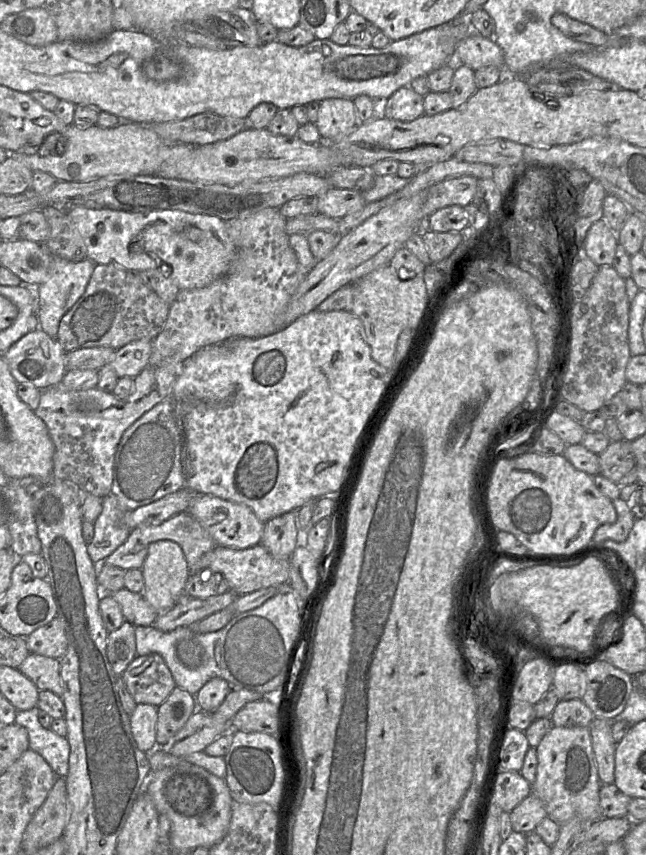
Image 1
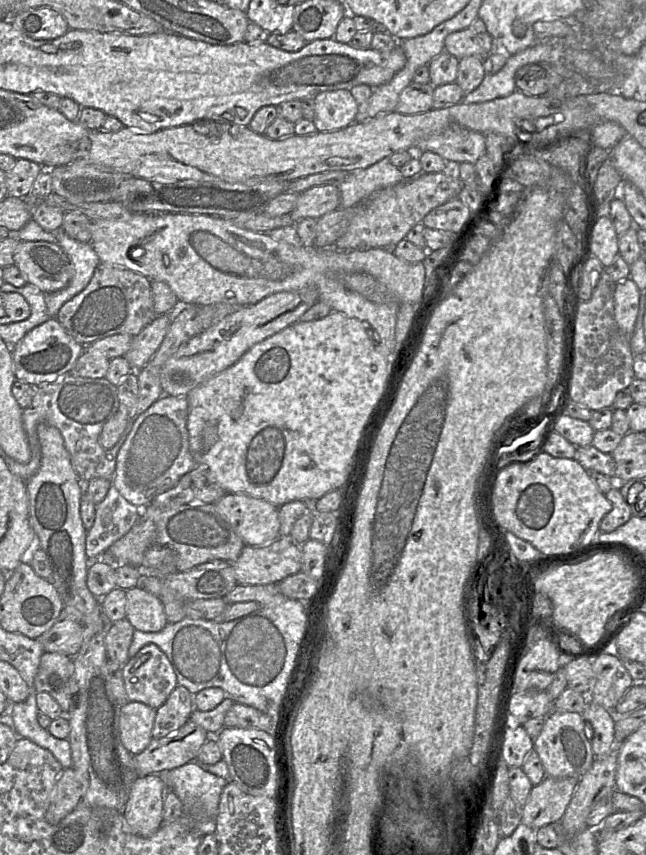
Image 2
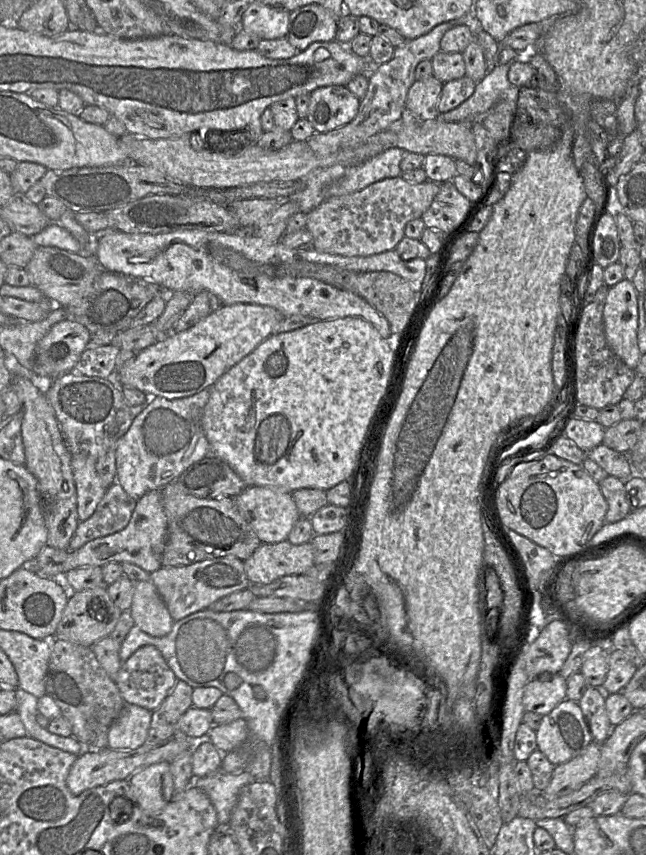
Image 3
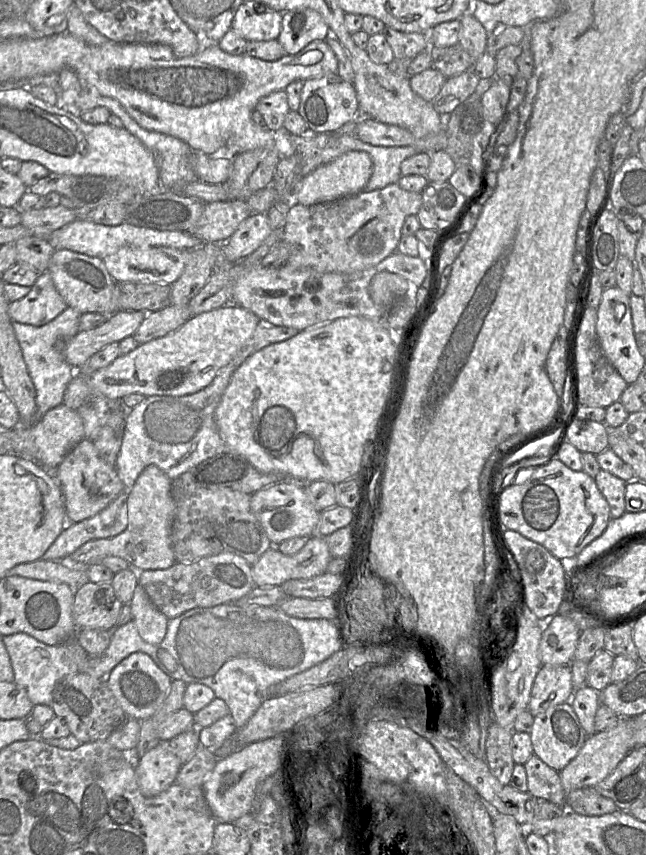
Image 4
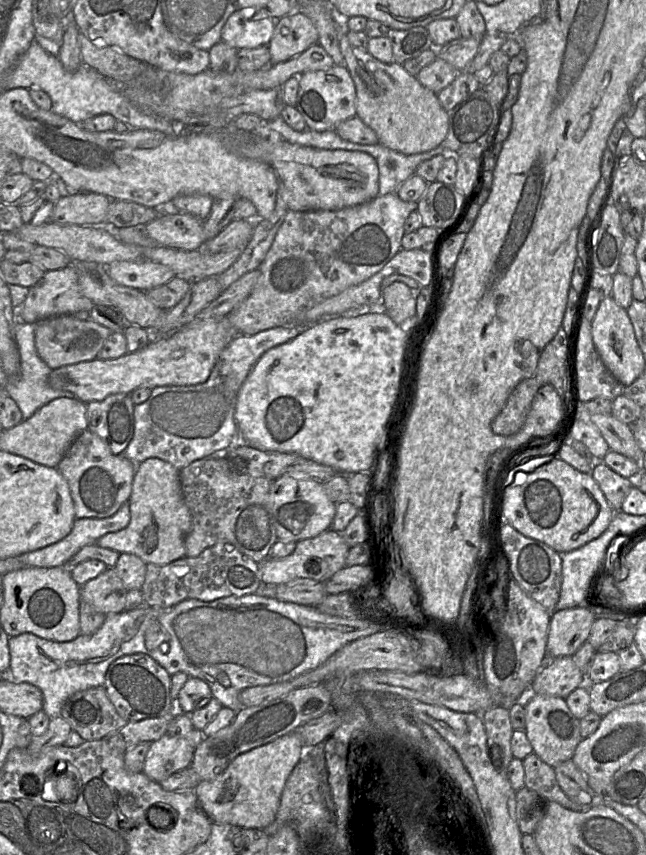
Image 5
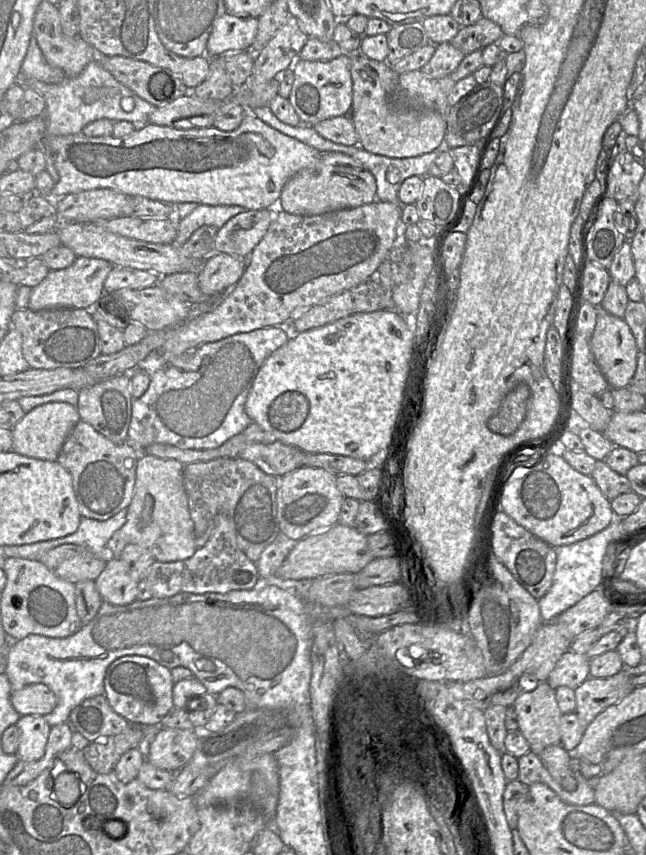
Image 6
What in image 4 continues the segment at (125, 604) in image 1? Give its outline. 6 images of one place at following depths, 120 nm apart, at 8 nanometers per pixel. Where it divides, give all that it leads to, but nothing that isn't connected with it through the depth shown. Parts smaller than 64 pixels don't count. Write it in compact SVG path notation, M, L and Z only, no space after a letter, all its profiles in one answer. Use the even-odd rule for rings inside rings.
M138 584L130 601L132 620L141 638L152 645L162 642L169 619L149 599L144 588Z

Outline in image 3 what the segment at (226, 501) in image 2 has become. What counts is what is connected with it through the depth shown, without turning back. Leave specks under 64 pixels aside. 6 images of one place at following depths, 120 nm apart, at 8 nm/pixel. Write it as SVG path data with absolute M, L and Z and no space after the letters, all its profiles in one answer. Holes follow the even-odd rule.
M250 486L234 497L236 506L254 530L261 543L270 544L287 540L287 536L301 514L291 496L291 492L278 491L265 486Z

